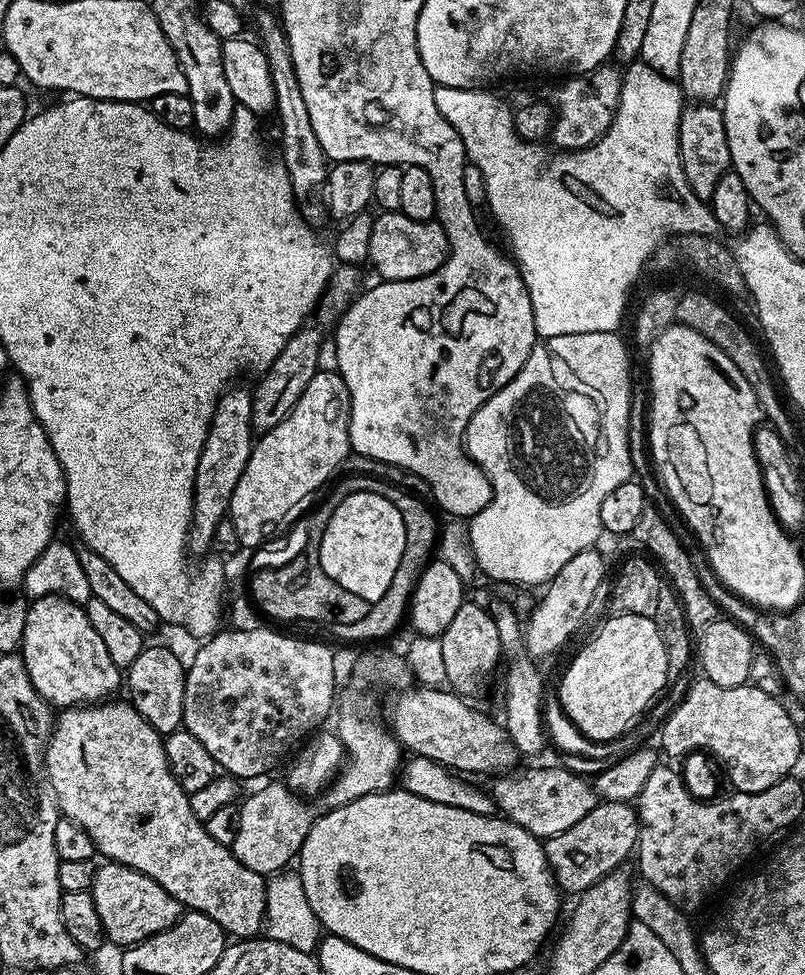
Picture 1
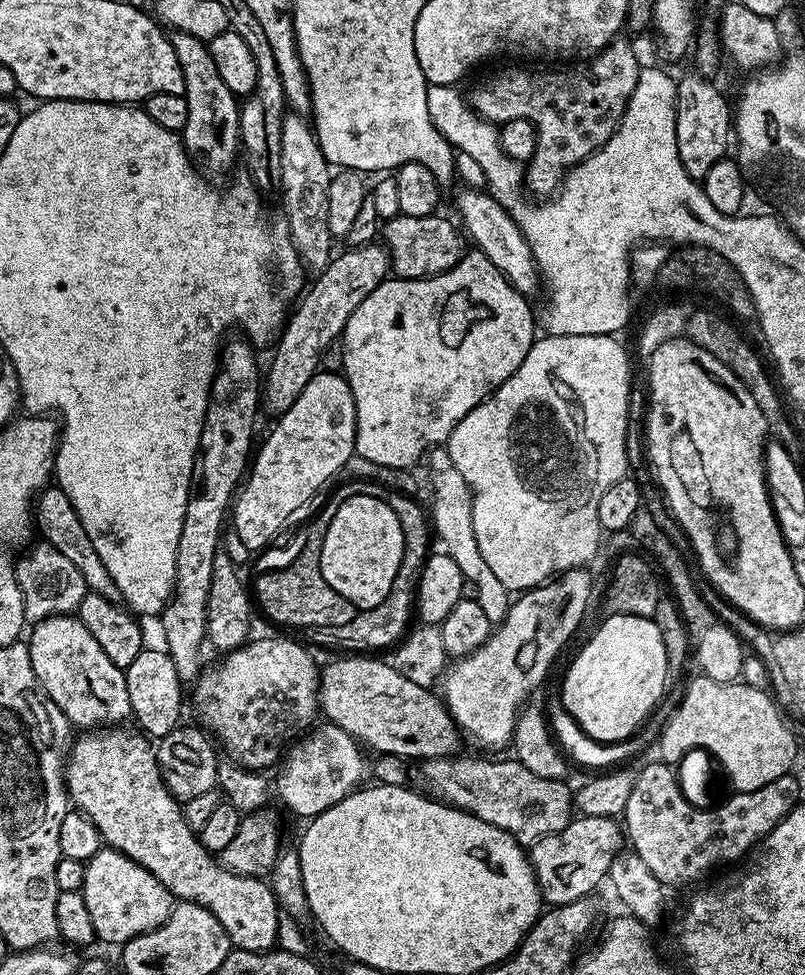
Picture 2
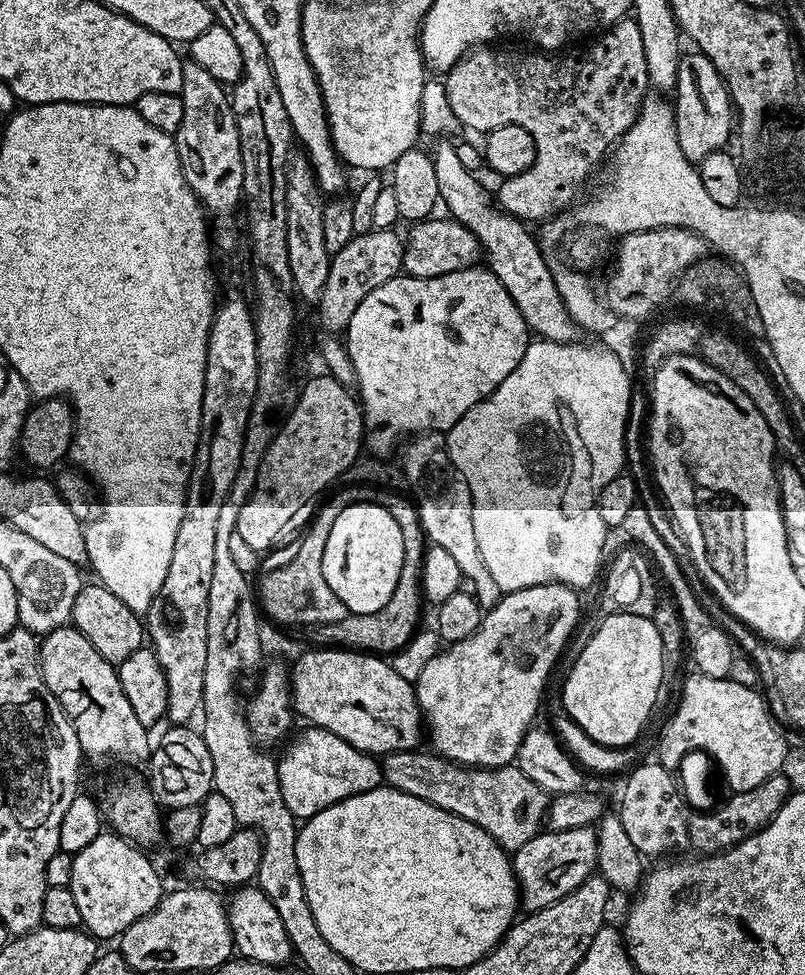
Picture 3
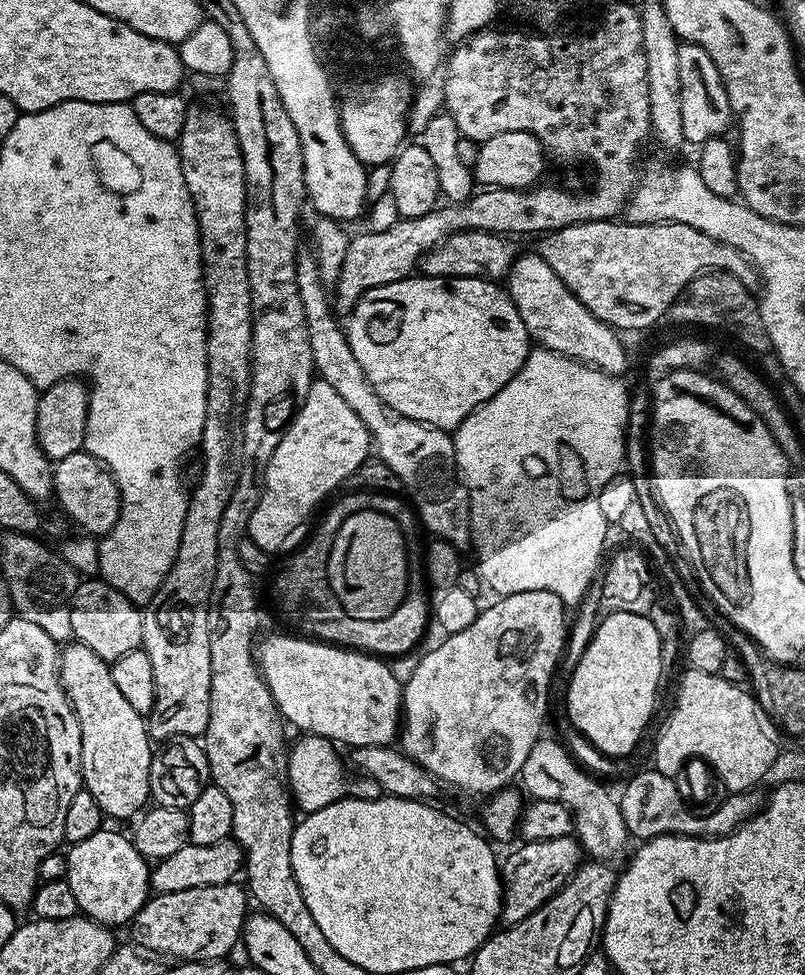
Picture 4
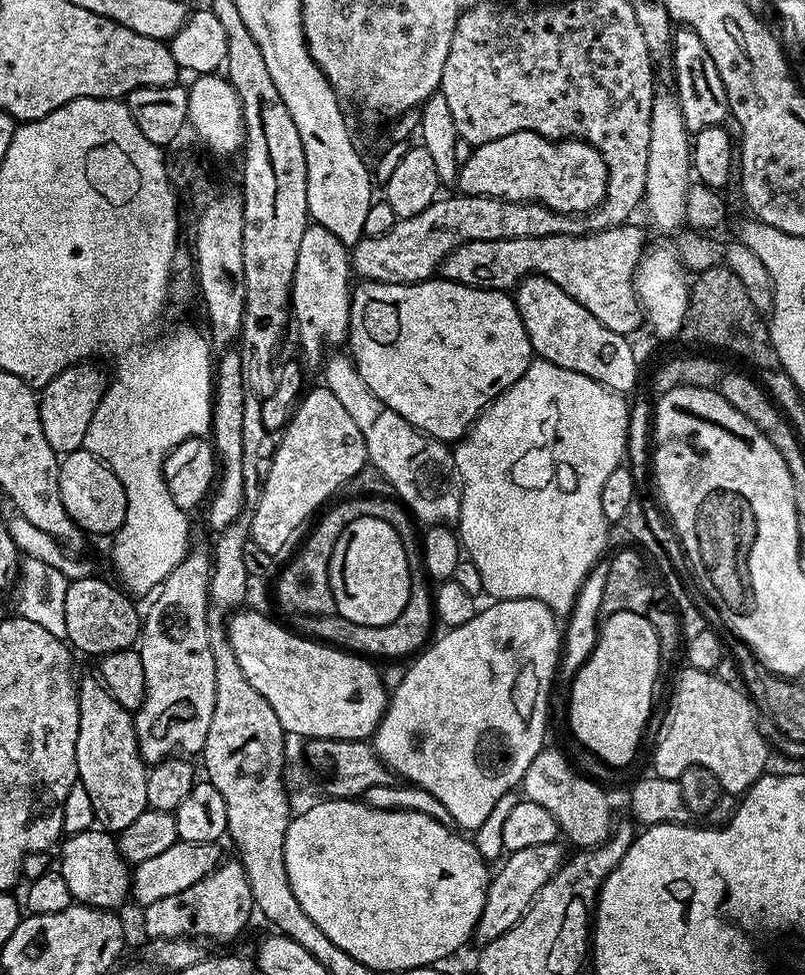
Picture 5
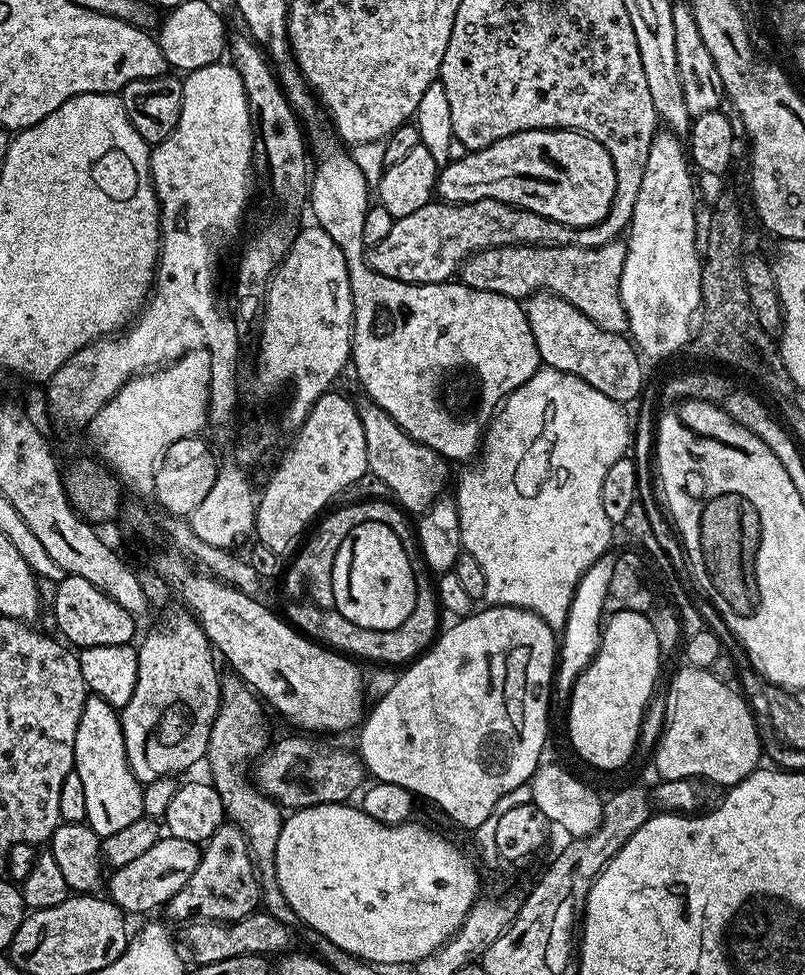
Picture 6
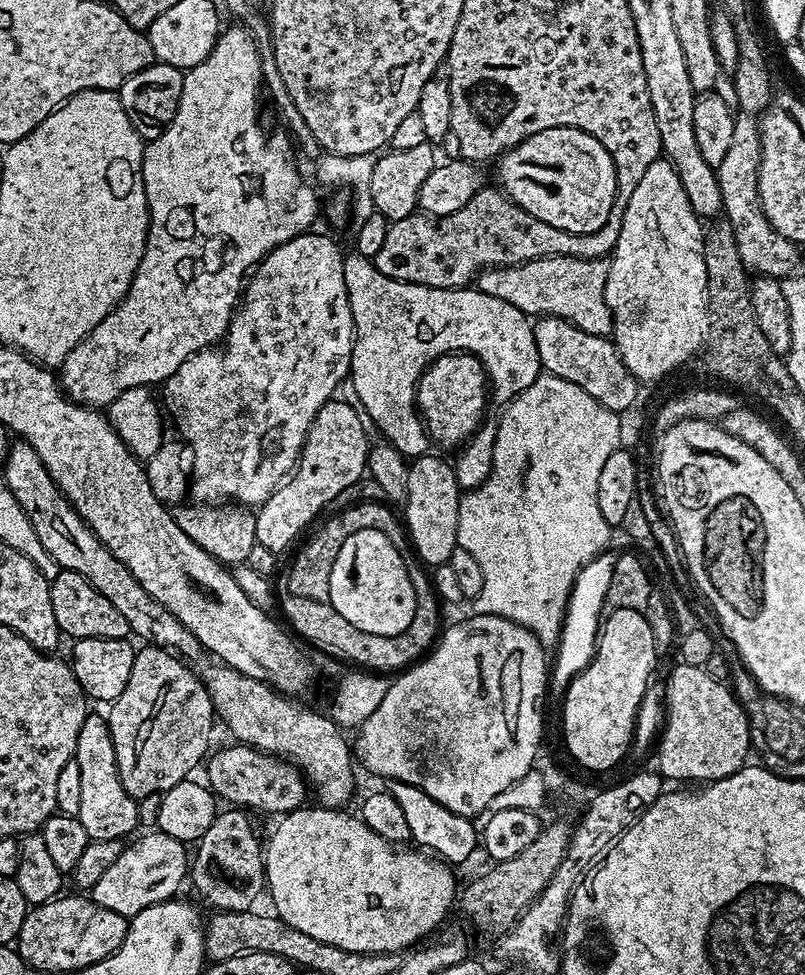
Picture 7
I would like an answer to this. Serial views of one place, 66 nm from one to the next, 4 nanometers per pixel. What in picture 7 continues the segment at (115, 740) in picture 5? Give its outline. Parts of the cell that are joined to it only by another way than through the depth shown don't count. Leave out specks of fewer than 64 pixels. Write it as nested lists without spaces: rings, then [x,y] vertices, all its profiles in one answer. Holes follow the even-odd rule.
[[[89,714],[82,722],[82,730],[78,730],[75,760],[78,762],[78,775],[82,778],[78,818],[86,830],[89,840],[123,841],[139,825],[139,806],[137,801],[122,786],[122,778],[118,774],[118,762],[114,758],[114,742],[110,738],[107,719],[103,715]]]

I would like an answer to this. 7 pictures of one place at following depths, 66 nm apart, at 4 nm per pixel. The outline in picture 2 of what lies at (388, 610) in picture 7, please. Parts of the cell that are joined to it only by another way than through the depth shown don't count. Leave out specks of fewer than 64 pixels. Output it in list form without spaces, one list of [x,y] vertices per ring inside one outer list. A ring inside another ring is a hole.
[[[361,494],[346,498],[338,506],[320,551],[322,578],[334,586],[357,610],[377,608],[390,594],[394,578],[400,575],[404,553],[402,526],[398,514],[379,495]]]

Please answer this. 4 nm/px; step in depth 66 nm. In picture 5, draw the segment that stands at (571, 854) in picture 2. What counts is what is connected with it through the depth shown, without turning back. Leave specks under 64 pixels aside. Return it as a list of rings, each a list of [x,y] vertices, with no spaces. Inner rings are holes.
[[[559,843],[546,846],[530,846],[526,850],[518,850],[507,857],[508,861],[500,868],[500,873],[493,875],[488,881],[488,893],[486,894],[486,906],[482,918],[478,922],[474,933],[477,945],[489,944],[494,938],[506,934],[524,913],[532,907],[536,901],[536,895],[550,882],[550,878],[560,868],[566,859],[566,852],[560,849]]]

